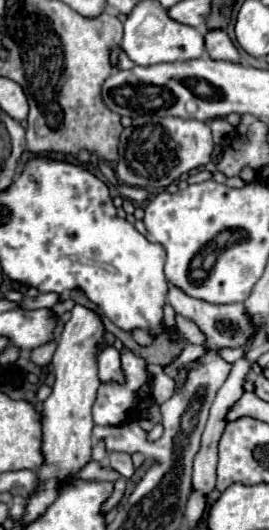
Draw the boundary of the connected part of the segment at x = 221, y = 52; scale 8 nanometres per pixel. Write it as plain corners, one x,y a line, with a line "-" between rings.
209,29
205,33
205,49
211,59
223,59
231,63
239,63
239,51
227,37
225,29

